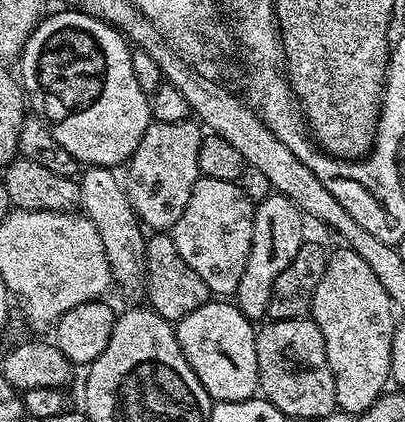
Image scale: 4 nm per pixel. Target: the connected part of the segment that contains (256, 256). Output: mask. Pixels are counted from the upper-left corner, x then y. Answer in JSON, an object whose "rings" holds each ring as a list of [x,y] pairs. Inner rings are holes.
{"rings":[[[273,192],[264,202],[255,206],[253,238],[249,244],[249,256],[241,272],[241,282],[237,284],[233,295],[239,310],[247,318],[258,320],[259,317],[262,319],[266,315],[273,280],[281,272],[285,272],[289,260],[297,256],[297,252],[305,241],[303,222],[305,223],[303,211],[284,194]]]}

